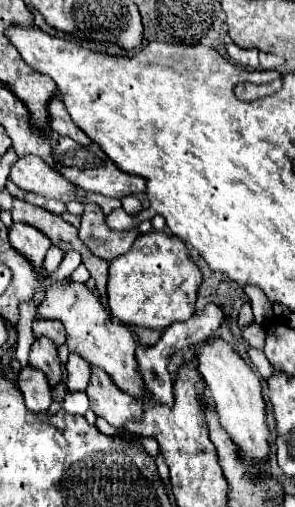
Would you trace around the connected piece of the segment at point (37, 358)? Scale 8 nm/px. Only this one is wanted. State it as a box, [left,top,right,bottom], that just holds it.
[30,338,62,388]

